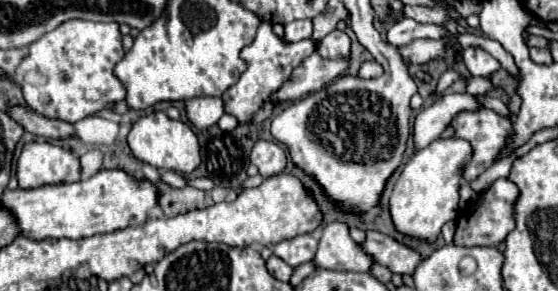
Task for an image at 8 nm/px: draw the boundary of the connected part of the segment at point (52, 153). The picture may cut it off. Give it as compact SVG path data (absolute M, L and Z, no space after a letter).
M31 141L23 145L17 159L17 179L21 189L63 181L71 183L81 179L81 165L71 149L47 141Z

